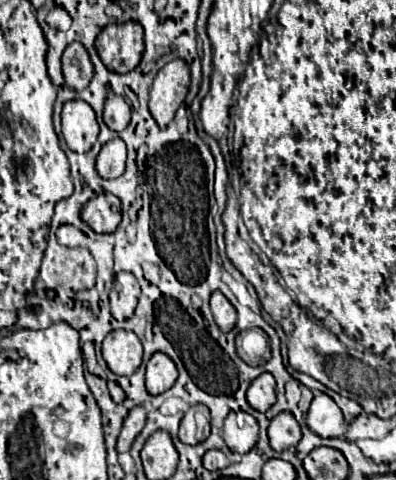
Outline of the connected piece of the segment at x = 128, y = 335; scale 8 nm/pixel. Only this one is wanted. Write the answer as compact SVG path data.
M112 330L102 342L102 356L114 374L130 376L142 362L142 344L130 330Z

